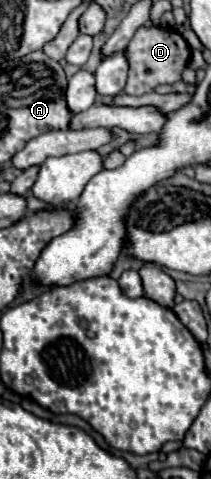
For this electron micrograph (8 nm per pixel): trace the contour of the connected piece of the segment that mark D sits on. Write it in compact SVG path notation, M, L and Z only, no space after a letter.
M142 27L142 29L136 31L130 45L126 47L126 55L128 55L128 61L130 61L126 93L128 95L144 95L144 93L152 91L156 85L180 81L182 69L190 61L190 47L182 39L182 35L176 33L174 29Z

